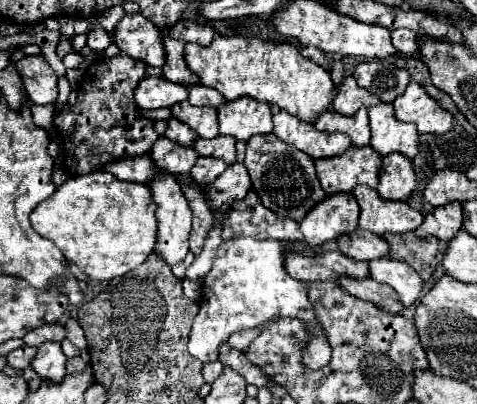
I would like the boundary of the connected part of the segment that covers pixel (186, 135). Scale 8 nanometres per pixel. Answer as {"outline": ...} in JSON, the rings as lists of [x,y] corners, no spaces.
{"outline":[[[176,117],[168,119],[168,129],[166,129],[166,137],[178,145],[186,145],[192,147],[194,141],[198,139],[198,133],[194,133],[194,129],[190,129],[188,125],[182,125],[182,121],[178,121]]]}

